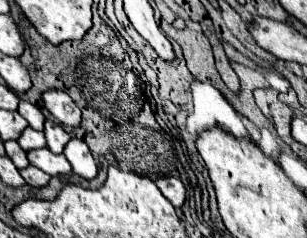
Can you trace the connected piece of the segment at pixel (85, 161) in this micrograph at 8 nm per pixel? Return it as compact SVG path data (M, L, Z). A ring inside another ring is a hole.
M78 137L70 139L66 149L64 149L64 155L72 163L72 169L74 169L76 175L80 175L80 177L84 177L88 181L98 175L98 163L92 157L92 151L88 149L84 139L78 139Z

